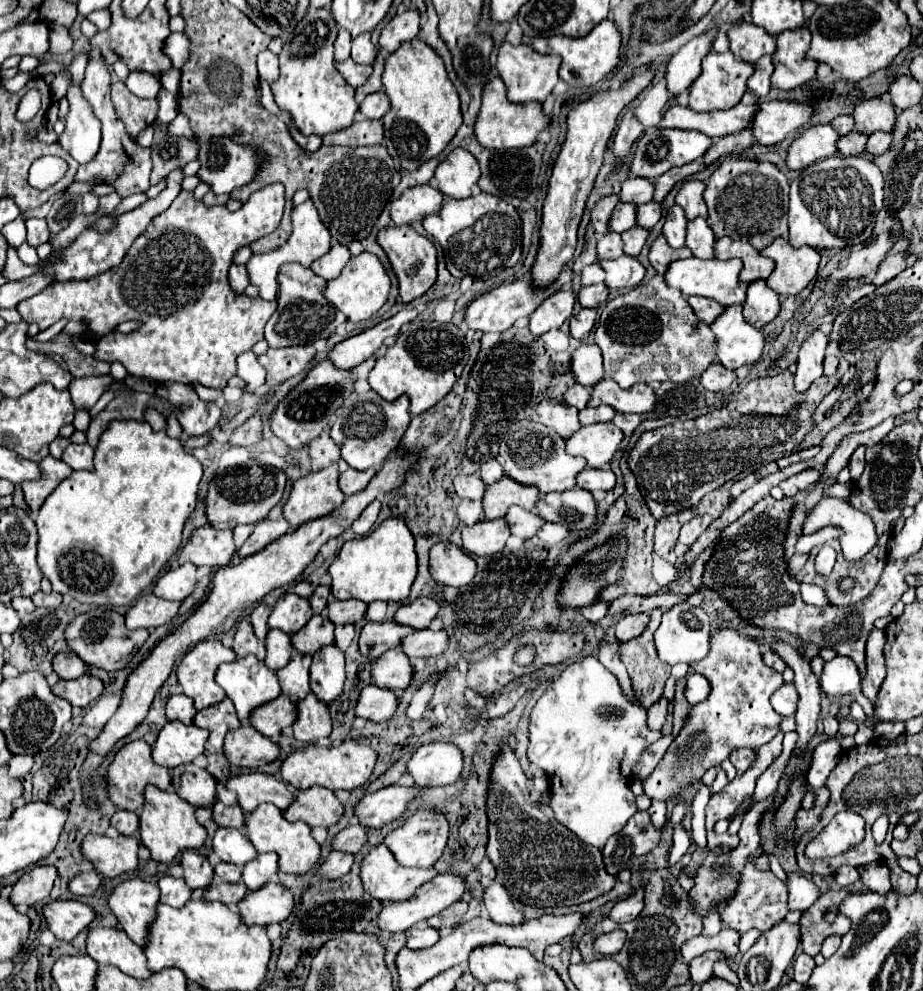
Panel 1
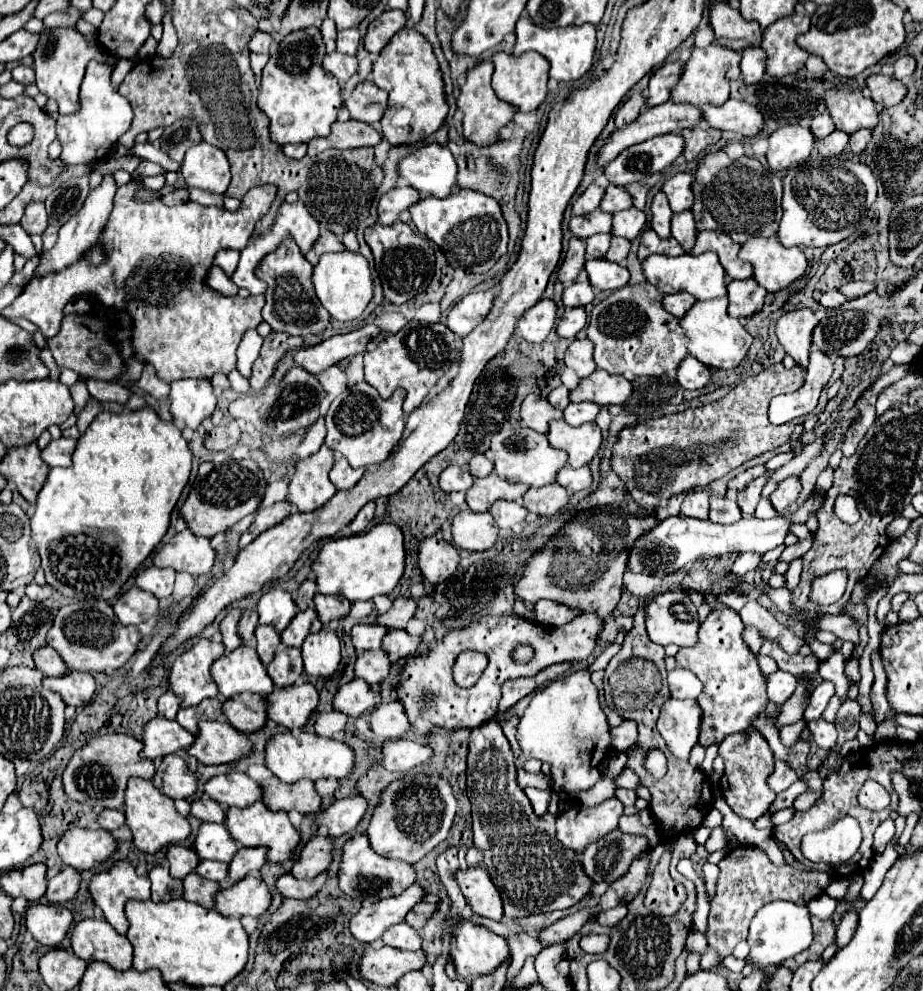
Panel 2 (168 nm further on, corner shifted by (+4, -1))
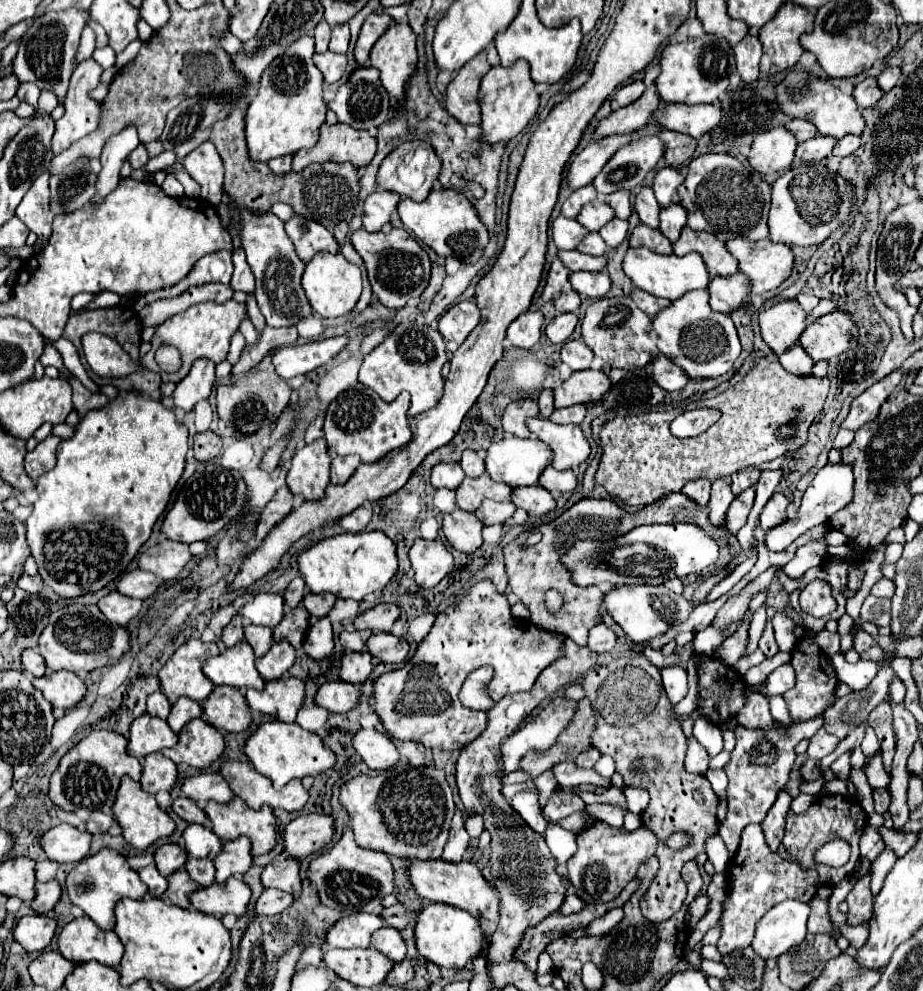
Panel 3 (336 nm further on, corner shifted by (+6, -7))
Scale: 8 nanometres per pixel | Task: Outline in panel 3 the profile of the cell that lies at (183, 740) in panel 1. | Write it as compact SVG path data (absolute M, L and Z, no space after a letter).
M142 714L130 726L128 752L142 760L142 756L160 752L164 748L172 748L178 742L178 736L166 724L166 720Z

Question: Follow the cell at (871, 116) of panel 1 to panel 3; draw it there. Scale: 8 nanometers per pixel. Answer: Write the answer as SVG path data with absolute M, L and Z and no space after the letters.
M790 70L786 72L786 80L776 86L776 98L782 112L786 112L792 118L802 118L812 122L822 136L834 136L842 138L846 134L862 134L864 132L864 118L862 112L856 106L856 100L852 96L846 96L828 80L820 80L808 72Z

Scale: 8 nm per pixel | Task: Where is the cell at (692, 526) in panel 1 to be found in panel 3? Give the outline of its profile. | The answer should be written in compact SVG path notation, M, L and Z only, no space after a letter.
M702 478L694 480L682 488L682 494L690 496L690 500L694 500L700 508L706 508L708 498L710 498L710 482L702 480Z

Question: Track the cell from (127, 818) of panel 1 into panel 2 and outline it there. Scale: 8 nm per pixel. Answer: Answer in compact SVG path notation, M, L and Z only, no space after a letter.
M102 810L100 812L100 816L98 816L98 824L100 824L100 828L104 828L104 830L116 830L116 828L120 828L122 824L126 822L126 818L124 818L124 812L122 810Z

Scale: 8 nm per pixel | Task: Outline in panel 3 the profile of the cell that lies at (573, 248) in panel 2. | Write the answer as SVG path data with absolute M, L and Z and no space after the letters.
M554 258L554 260L552 260L552 266L550 266L550 272L548 272L546 288L544 288L544 292L542 292L542 300L546 302L546 300L556 298L556 296L562 292L564 284L568 282L568 276L570 276L570 270L562 264L562 260Z

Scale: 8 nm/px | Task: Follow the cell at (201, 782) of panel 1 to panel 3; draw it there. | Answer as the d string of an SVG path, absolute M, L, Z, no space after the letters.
M156 752L156 754L146 756L142 760L142 766L144 766L144 772L142 772L140 784L146 792L150 792L150 794L158 794L162 790L170 792L178 784L176 764L170 758L166 758L164 754Z

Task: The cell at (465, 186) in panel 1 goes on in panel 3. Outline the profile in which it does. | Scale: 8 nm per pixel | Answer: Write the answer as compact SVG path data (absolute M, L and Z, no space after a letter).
M410 140L410 142L402 142L396 150L392 150L384 158L376 180L378 180L378 186L382 186L390 192L396 192L402 198L422 202L434 190L434 186L438 182L440 168L442 168L442 164L438 160L438 154L434 152L434 148L430 148L430 144L420 142L420 140Z

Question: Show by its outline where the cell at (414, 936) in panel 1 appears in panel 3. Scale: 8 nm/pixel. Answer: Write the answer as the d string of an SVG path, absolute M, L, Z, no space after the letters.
M384 926L378 932L374 932L372 946L382 954L386 954L388 958L392 958L394 962L402 962L406 958L406 942L402 934L392 926Z

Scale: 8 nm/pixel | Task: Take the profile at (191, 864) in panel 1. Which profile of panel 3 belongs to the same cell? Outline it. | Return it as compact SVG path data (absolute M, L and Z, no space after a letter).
M164 844L156 850L154 854L154 860L156 860L156 868L160 870L162 876L170 876L174 874L176 870L184 868L186 860L188 860L188 854L184 848L180 848L178 844Z

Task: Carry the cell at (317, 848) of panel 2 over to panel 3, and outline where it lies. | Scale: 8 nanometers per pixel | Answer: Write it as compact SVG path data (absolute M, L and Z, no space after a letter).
M282 854L278 860L274 860L264 868L262 884L264 888L278 888L298 896L298 892L302 890L300 860L290 860L290 856Z

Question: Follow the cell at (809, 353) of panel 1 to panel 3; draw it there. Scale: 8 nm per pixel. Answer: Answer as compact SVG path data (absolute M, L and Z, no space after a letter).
M778 302L772 308L760 312L758 322L764 342L780 356L798 342L798 336L806 328L806 312L798 302Z

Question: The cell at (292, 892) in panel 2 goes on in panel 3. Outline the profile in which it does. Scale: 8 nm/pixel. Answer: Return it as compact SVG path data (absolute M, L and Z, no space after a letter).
M266 888L264 894L256 902L256 914L274 916L274 914L286 910L292 902L294 902L294 894L278 892L276 888Z

